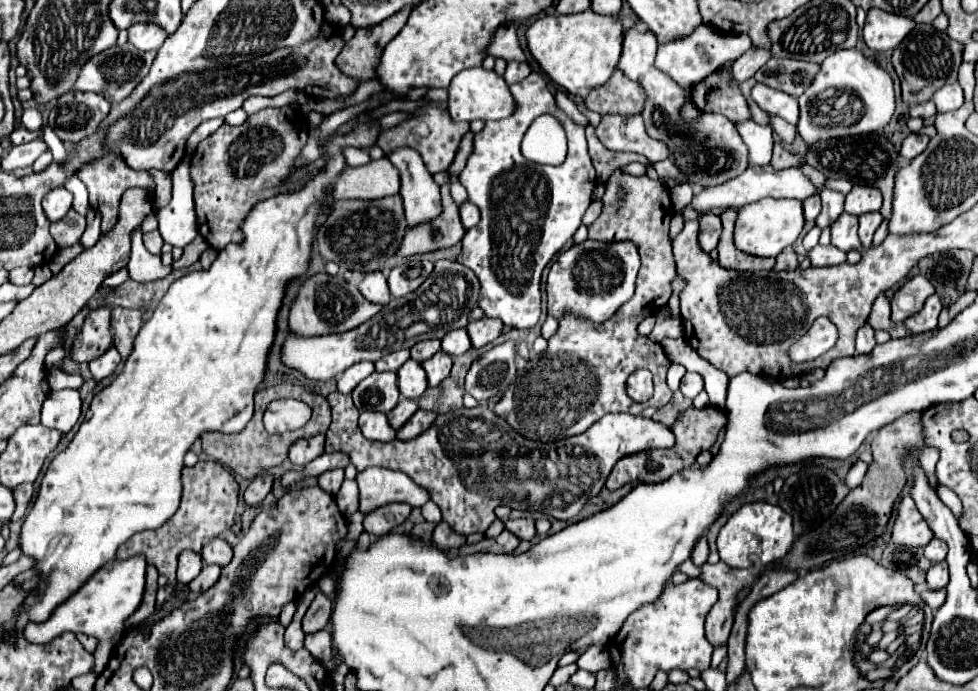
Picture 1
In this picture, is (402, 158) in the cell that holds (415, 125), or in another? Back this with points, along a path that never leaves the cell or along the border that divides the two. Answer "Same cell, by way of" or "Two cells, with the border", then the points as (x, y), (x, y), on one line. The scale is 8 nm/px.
Two cells, with the border (386, 156), (391, 151), (403, 148), (404, 146), (415, 148), (420, 153), (428, 172), (433, 175)

